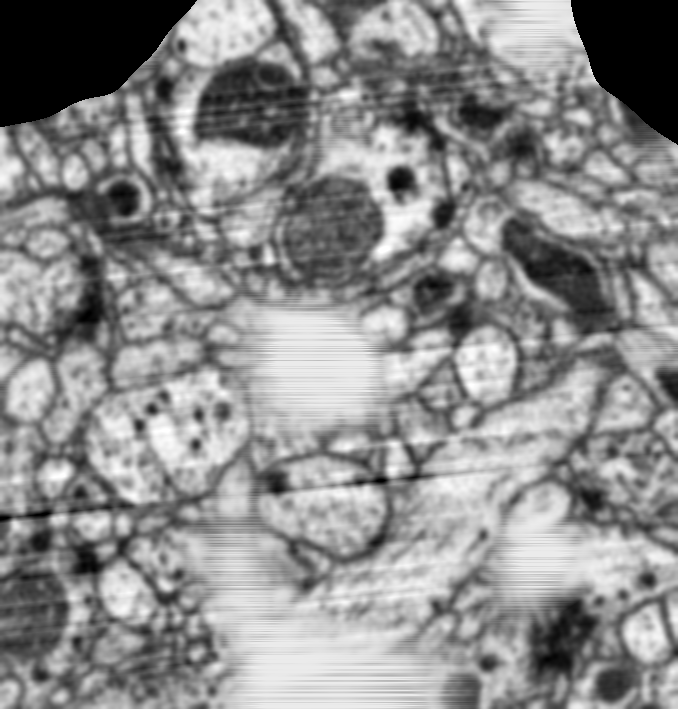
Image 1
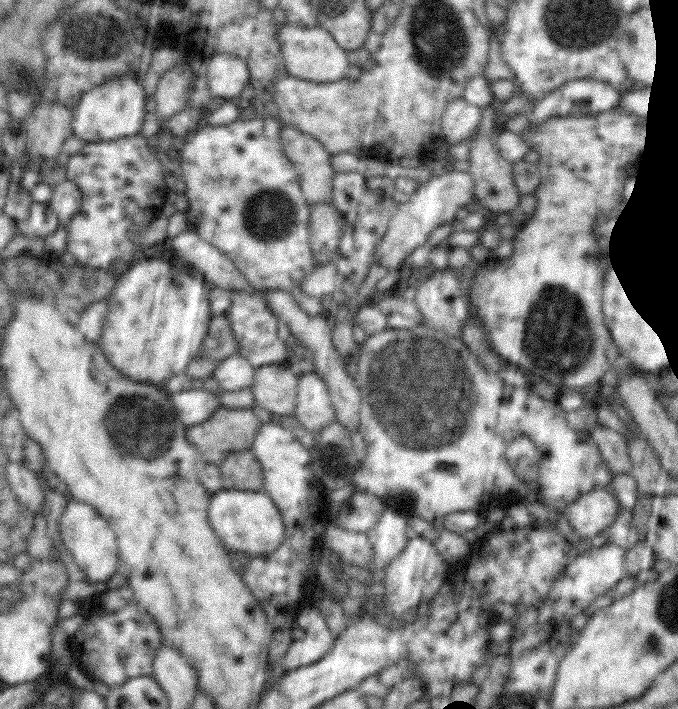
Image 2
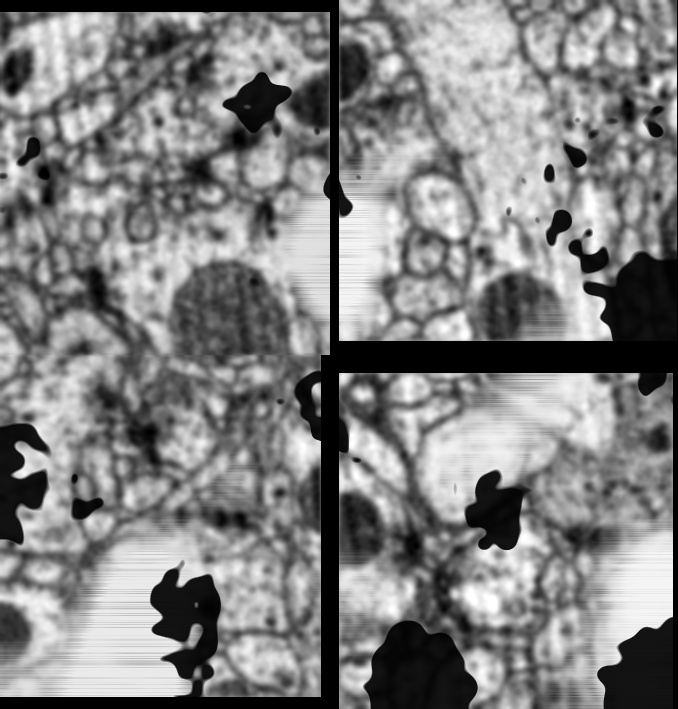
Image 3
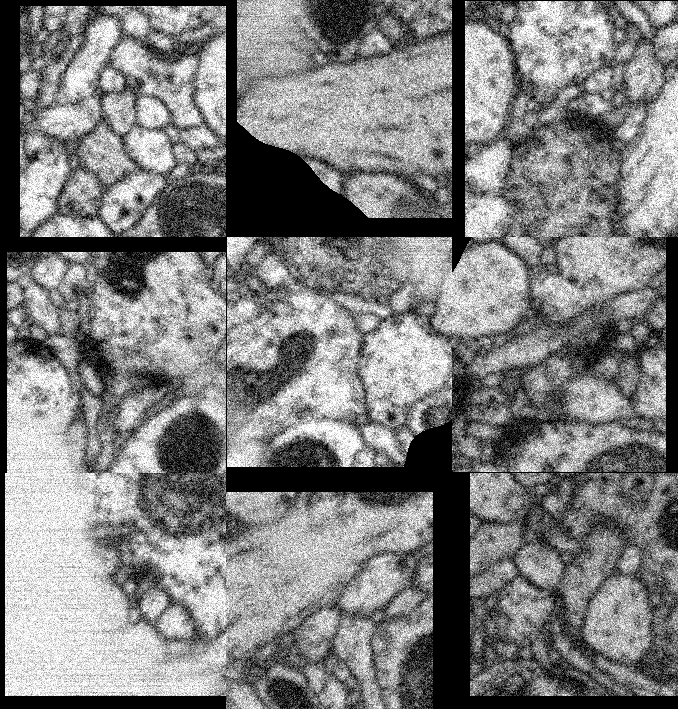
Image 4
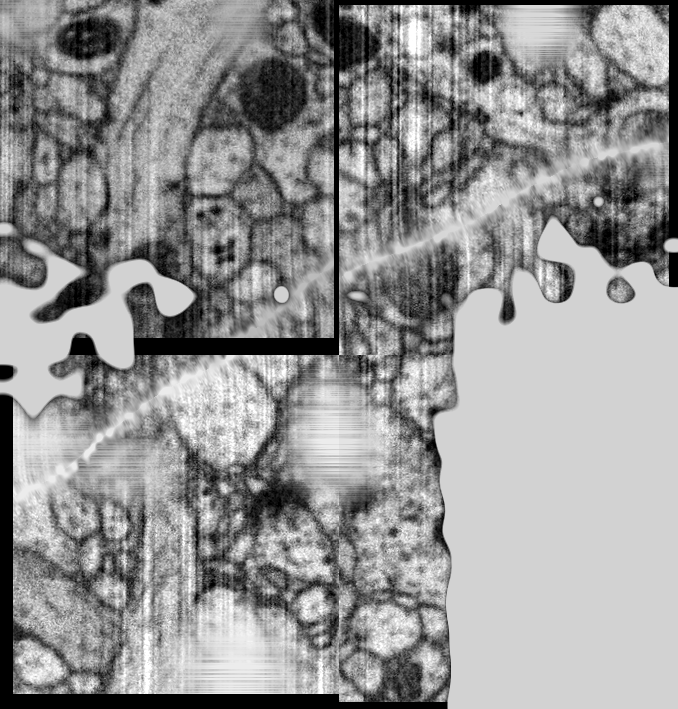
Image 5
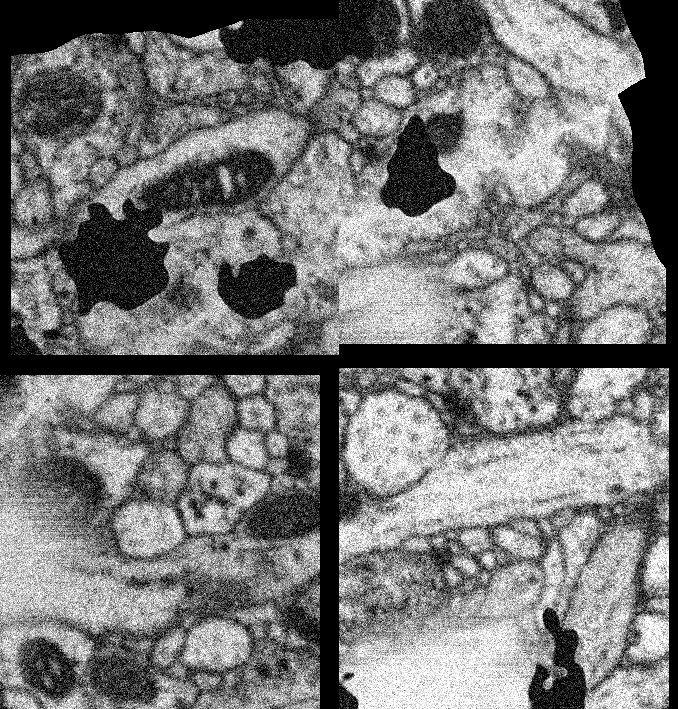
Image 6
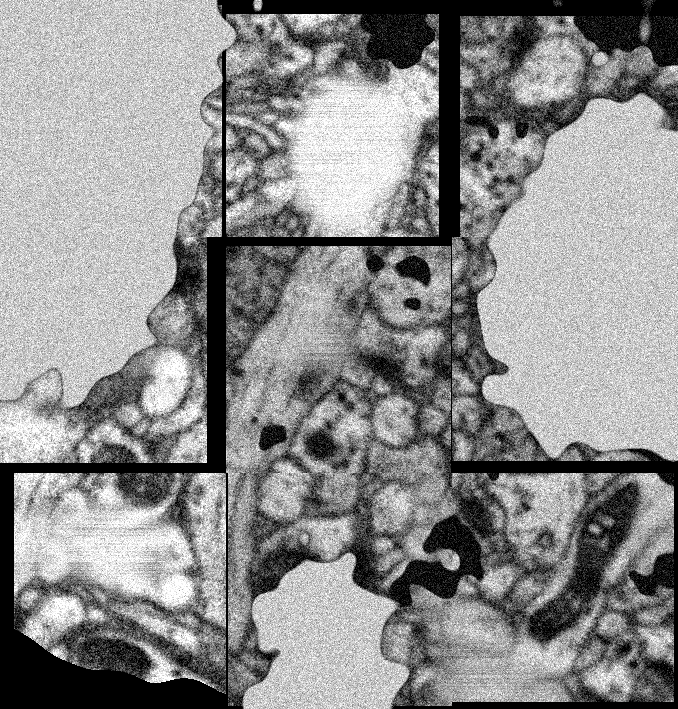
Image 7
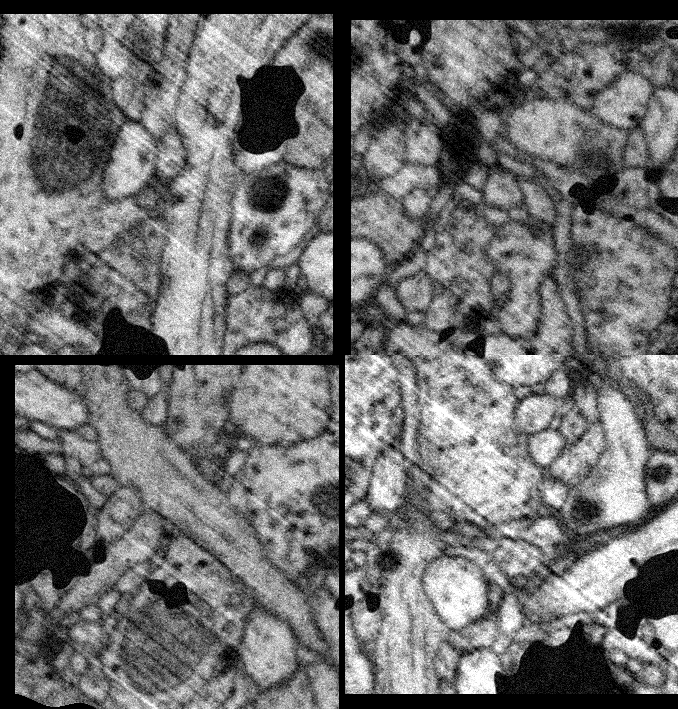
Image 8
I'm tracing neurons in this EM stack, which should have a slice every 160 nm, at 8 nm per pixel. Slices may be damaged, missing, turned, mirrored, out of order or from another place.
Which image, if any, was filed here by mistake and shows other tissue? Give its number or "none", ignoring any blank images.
none

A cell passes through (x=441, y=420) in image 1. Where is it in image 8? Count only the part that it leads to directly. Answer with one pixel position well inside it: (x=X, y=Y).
(x=377, y=216)

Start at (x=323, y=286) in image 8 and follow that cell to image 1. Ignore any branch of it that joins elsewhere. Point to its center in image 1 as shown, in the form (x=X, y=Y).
(x=399, y=468)

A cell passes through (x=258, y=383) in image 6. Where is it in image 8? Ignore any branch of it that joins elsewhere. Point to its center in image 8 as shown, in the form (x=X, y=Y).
(x=414, y=292)

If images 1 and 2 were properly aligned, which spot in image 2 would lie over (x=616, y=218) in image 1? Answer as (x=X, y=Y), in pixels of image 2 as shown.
(x=372, y=674)

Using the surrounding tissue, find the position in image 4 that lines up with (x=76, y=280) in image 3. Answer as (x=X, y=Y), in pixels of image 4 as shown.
(x=490, y=425)

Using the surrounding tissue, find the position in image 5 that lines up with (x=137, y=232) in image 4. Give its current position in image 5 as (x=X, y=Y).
(x=185, y=215)

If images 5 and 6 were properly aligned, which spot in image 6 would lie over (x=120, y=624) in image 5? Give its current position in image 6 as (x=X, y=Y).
(x=619, y=497)

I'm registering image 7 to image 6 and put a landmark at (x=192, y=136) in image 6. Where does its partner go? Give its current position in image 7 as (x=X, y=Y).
(x=647, y=560)

